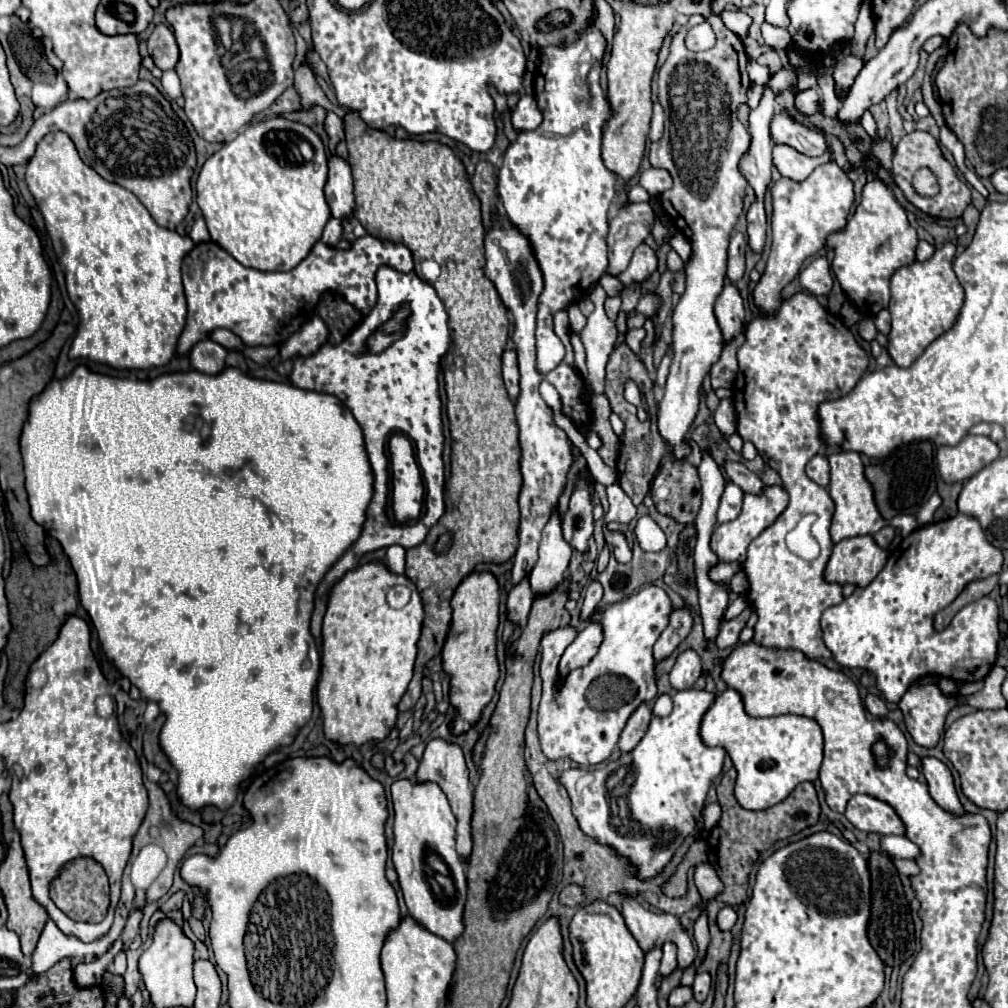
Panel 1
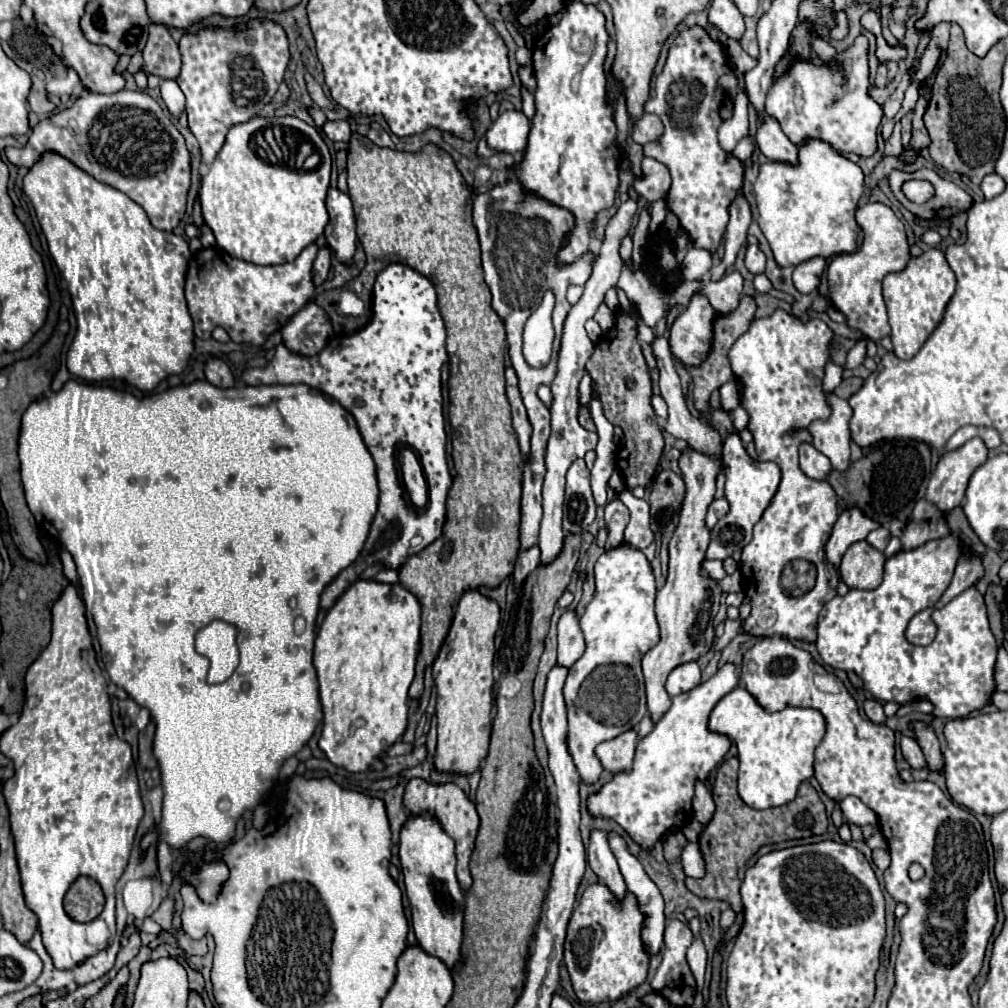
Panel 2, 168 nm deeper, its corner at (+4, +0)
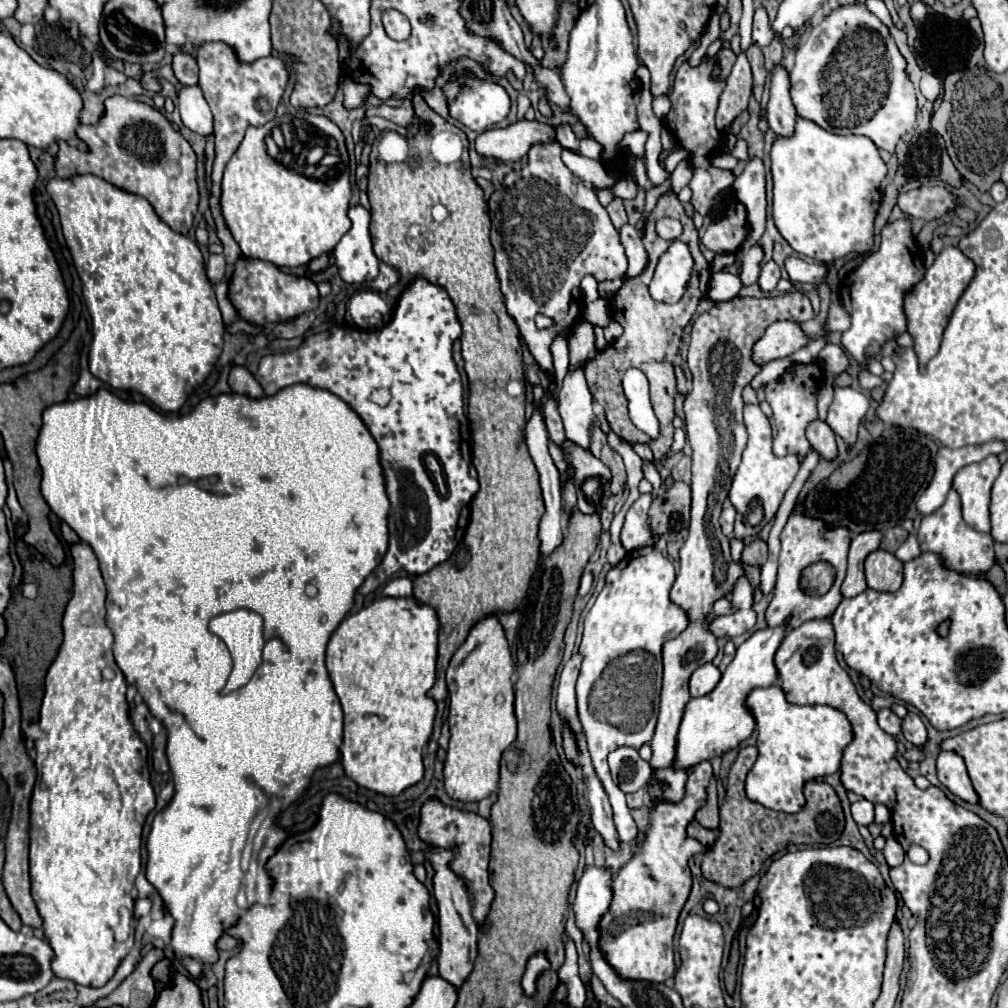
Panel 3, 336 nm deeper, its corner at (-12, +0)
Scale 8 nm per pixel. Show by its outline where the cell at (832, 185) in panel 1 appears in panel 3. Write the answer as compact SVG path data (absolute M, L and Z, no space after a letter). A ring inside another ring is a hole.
M796 118L796 130L788 138L776 138L772 144L773 220L784 240L798 252L818 262L834 262L850 252L864 254L874 246L874 218L880 206L880 184L886 176L886 164L876 144L866 136L832 134L818 124Z

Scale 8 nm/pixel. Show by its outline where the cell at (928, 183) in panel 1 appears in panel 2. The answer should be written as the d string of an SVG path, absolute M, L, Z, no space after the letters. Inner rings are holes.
M908 180L904 182L902 190L904 196L916 204L924 204L928 202L928 198L932 198L932 184L928 180Z

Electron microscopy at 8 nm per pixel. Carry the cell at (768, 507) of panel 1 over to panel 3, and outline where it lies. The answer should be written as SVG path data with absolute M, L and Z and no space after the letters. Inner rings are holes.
M758 404L744 406L744 424L748 430L748 444L742 454L742 462L732 478L728 500L736 508L736 526L734 536L740 540L752 540L760 536L760 530L774 518L784 492L790 488L792 480L800 470L800 458L796 454L786 454L782 458L772 454L772 428L768 416L760 410Z

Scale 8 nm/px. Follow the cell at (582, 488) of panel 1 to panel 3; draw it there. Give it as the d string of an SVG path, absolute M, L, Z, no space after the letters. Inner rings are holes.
M564 440L562 446L564 462L574 470L572 480L576 486L576 506L584 514L602 512L610 494L610 470L592 456L590 450L580 450L572 442Z

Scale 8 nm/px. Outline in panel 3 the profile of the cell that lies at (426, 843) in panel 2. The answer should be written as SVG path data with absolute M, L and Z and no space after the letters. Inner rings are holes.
M432 848L430 850L430 864L434 866L434 896L438 900L438 926L440 926L440 956L438 956L438 970L446 982L460 988L462 982L468 978L474 958L478 954L478 924L472 918L472 898L466 890L464 878L458 878L450 868L448 862L452 860L452 850Z

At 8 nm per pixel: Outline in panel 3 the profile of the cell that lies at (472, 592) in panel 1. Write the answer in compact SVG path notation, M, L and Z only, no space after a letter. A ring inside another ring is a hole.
M496 616L480 620L450 660L446 672L450 690L450 746L444 764L444 784L454 800L480 802L498 788L500 756L516 740L512 672L510 646ZM498 694L504 696L502 704L496 704Z

